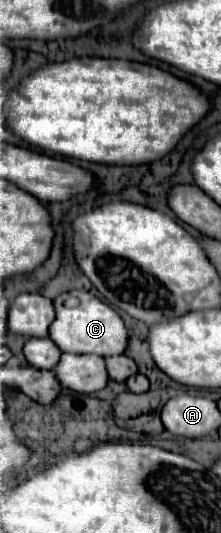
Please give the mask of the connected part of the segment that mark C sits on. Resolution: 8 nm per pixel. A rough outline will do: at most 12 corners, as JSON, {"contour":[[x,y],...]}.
{"contour":[[91,293],[53,299],[49,339],[61,351],[119,355],[121,317]]}

